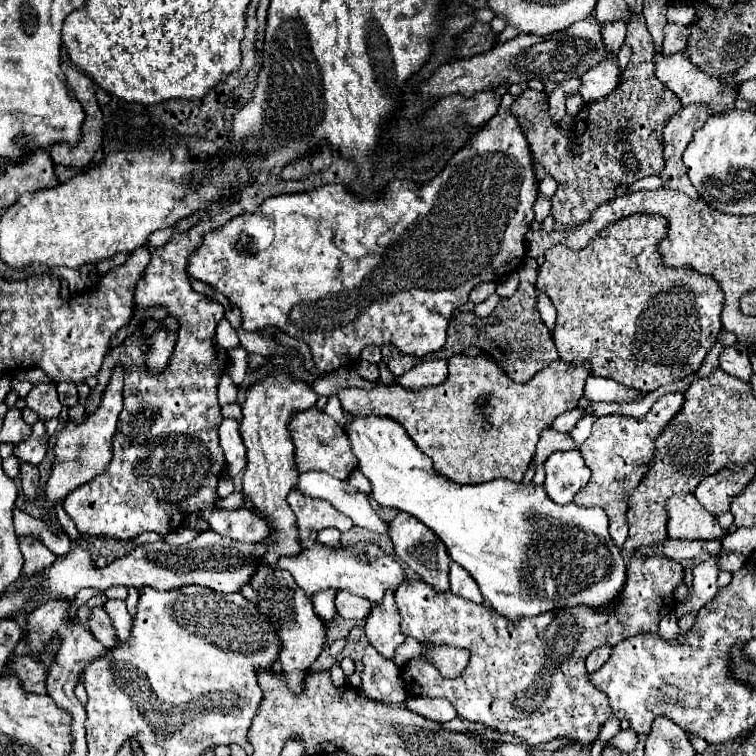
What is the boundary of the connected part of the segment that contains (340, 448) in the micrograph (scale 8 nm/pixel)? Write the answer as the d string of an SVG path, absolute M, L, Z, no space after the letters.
M310 408L306 412L298 412L290 424L288 430L292 434L292 442L294 442L294 464L296 470L300 470L300 474L310 472L310 470L322 470L332 474L338 480L348 480L350 472L356 470L358 460L354 458L354 452L350 450L350 442L346 442L346 434L342 434L342 428L324 412Z

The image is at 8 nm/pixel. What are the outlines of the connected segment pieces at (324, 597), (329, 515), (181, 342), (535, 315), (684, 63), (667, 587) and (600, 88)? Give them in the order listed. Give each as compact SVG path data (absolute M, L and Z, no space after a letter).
M326 590L326 592L320 592L320 594L314 594L312 596L312 606L314 606L314 612L318 612L318 616L330 624L336 616L336 608L334 608L334 598L336 598L336 590Z
M290 490L290 496L286 498L294 516L296 516L296 526L298 526L298 538L304 542L312 530L322 530L322 528L338 528L340 532L346 532L352 528L350 518L346 514L334 510L330 502L322 502L318 498L308 498L300 496L298 490Z
M236 198L226 200L226 204L230 206L226 214L216 216L210 222L196 224L188 234L174 230L172 240L152 254L152 260L136 286L134 302L138 310L164 306L180 320L178 342L166 372L158 376L146 372L146 342L138 340L138 334L132 334L111 349L103 360L97 375L98 384L93 388L95 393L91 394L95 396L89 396L86 402L86 414L98 408L100 395L117 363L124 368L124 408L118 418L108 468L90 482L72 490L62 504L82 536L118 540L136 538L146 530L166 534L180 528L190 514L198 514L198 518L208 522L210 530L232 540L260 542L270 536L268 522L256 512L244 506L236 510L222 510L216 506L220 500L216 488L226 466L224 452L218 444L222 412L216 390L220 376L228 368L228 352L216 344L214 330L224 318L224 308L220 302L192 290L190 278L186 276L186 264L188 256L202 244L202 236L206 232L216 230L230 218L242 214Z
M526 258L520 264L520 286L516 290L514 296L510 298L502 298L500 304L496 306L496 310L488 316L488 318L478 318L476 314L456 314L450 320L448 326L448 340L442 346L442 350L434 352L434 354L426 354L424 358L414 358L414 356L404 356L400 354L394 346L390 348L388 344L382 346L382 362L386 364L386 368L394 374L400 376L404 372L408 372L410 368L414 368L418 362L424 360L436 360L436 358L452 358L456 354L460 354L464 348L468 346L478 346L480 350L484 350L486 354L490 354L490 358L514 380L514 382L526 382L530 380L538 370L546 368L548 364L558 360L558 352L556 346L552 342L552 336L548 332L548 328L544 326L544 322L540 317L538 308L536 308L536 290L534 290L534 282L536 282L536 260Z
M656 52L652 62L654 62L654 74L656 74L656 78L666 88L670 88L682 100L684 106L690 106L690 104L708 104L712 108L712 114L726 112L726 110L734 108L734 100L736 100L734 90L724 88L718 78L712 78L712 76L704 74L702 70L698 70L698 66L692 66L690 58L686 58L684 52L678 52L678 54L672 54L672 56L666 56L664 52Z
M632 556L626 564L626 586L622 588L622 594L618 594L618 602L614 602L612 608L596 612L586 610L584 606L574 606L512 622L484 604L458 598L450 594L450 590L440 594L430 588L430 584L408 578L396 590L396 604L402 616L402 634L412 636L422 644L450 644L456 648L466 648L470 650L470 660L458 678L444 678L426 658L412 658L402 668L402 680L408 694L446 698L460 718L492 726L498 732L518 734L528 746L544 744L560 736L574 738L580 746L590 746L598 738L604 722L612 718L612 710L606 694L596 690L596 686L590 682L586 672L586 656L600 646L614 646L624 638L640 634L642 630L658 630L658 622L676 608L674 590L682 584L682 580L682 564L670 558Z
M614 58L614 60L606 60L606 62L600 62L598 66L590 68L580 78L578 94L582 96L584 104L586 102L596 102L598 98L606 98L618 84L620 84L618 60Z

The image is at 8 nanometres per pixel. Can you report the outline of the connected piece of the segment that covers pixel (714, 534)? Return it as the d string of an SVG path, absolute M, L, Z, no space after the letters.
M694 494L672 496L666 502L668 536L682 540L718 540L726 532Z

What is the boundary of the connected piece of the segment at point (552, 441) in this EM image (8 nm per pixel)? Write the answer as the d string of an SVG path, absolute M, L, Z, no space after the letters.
M546 428L542 434L540 434L540 442L538 442L538 448L536 448L536 456L534 456L534 464L542 464L552 452L556 450L574 450L574 440L562 432L556 432L554 428Z

